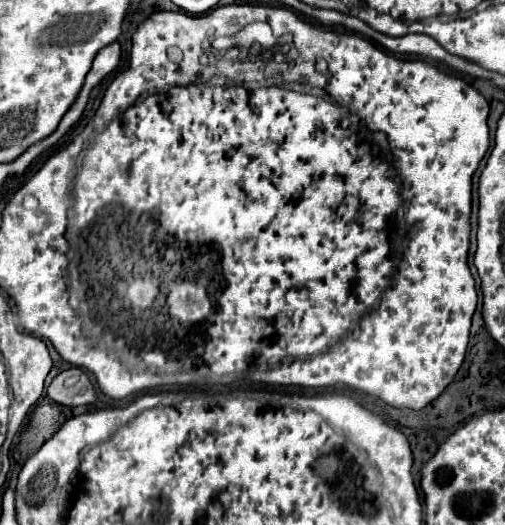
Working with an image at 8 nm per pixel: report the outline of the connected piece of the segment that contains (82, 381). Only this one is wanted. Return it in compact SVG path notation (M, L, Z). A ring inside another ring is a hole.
M70 367L62 371L48 387L48 397L60 405L76 407L90 405L96 401L96 391L88 375L80 367Z

